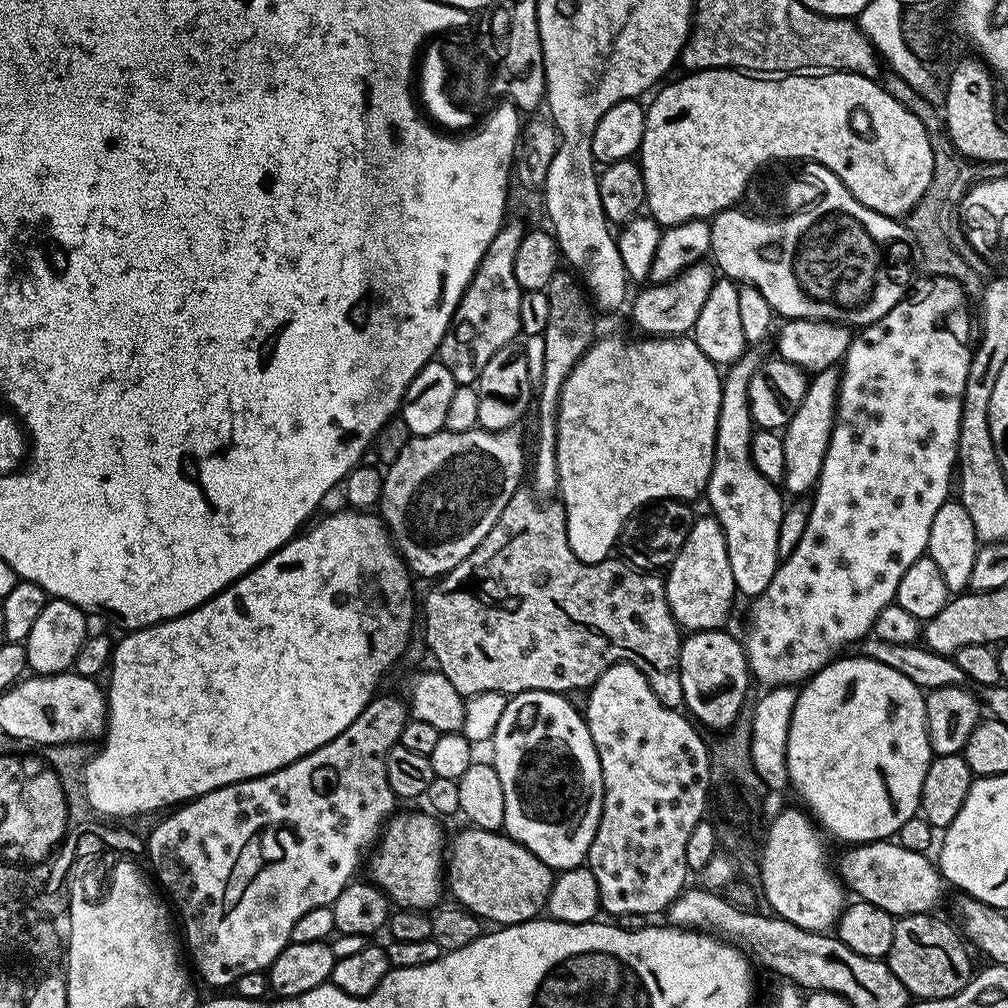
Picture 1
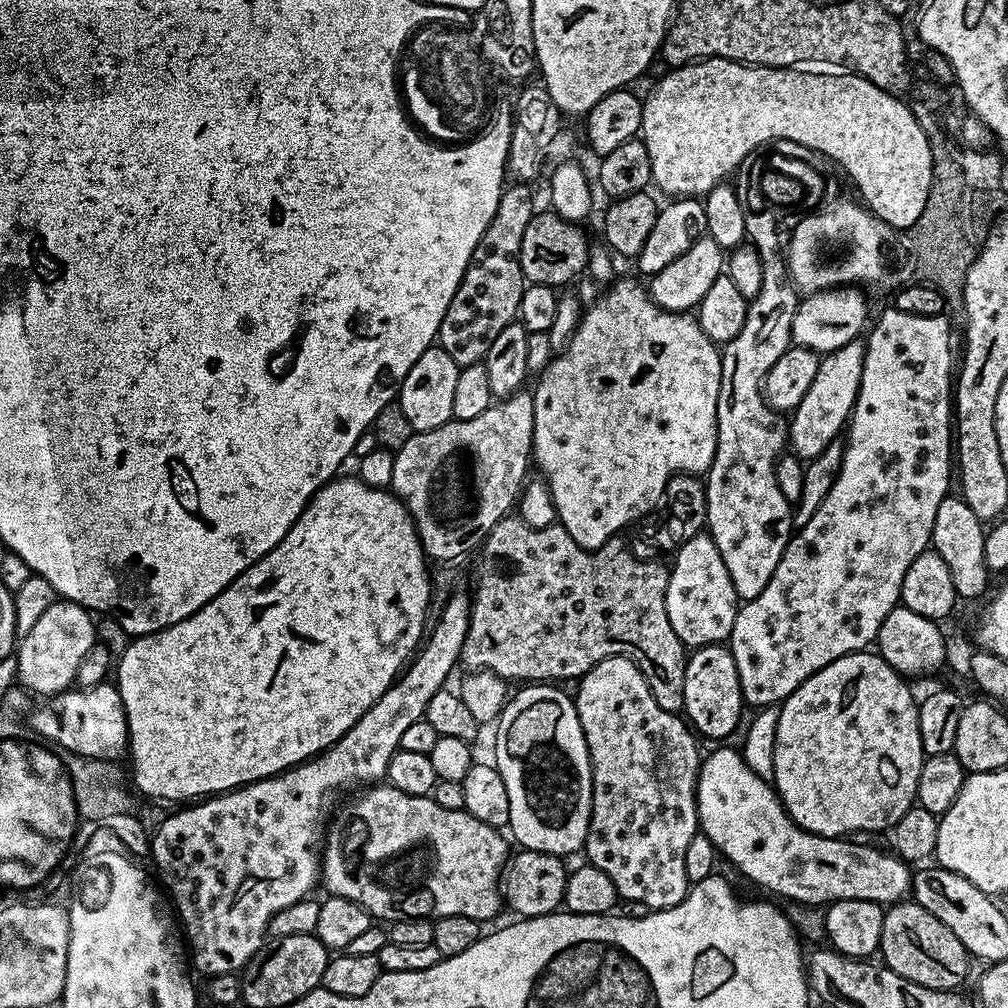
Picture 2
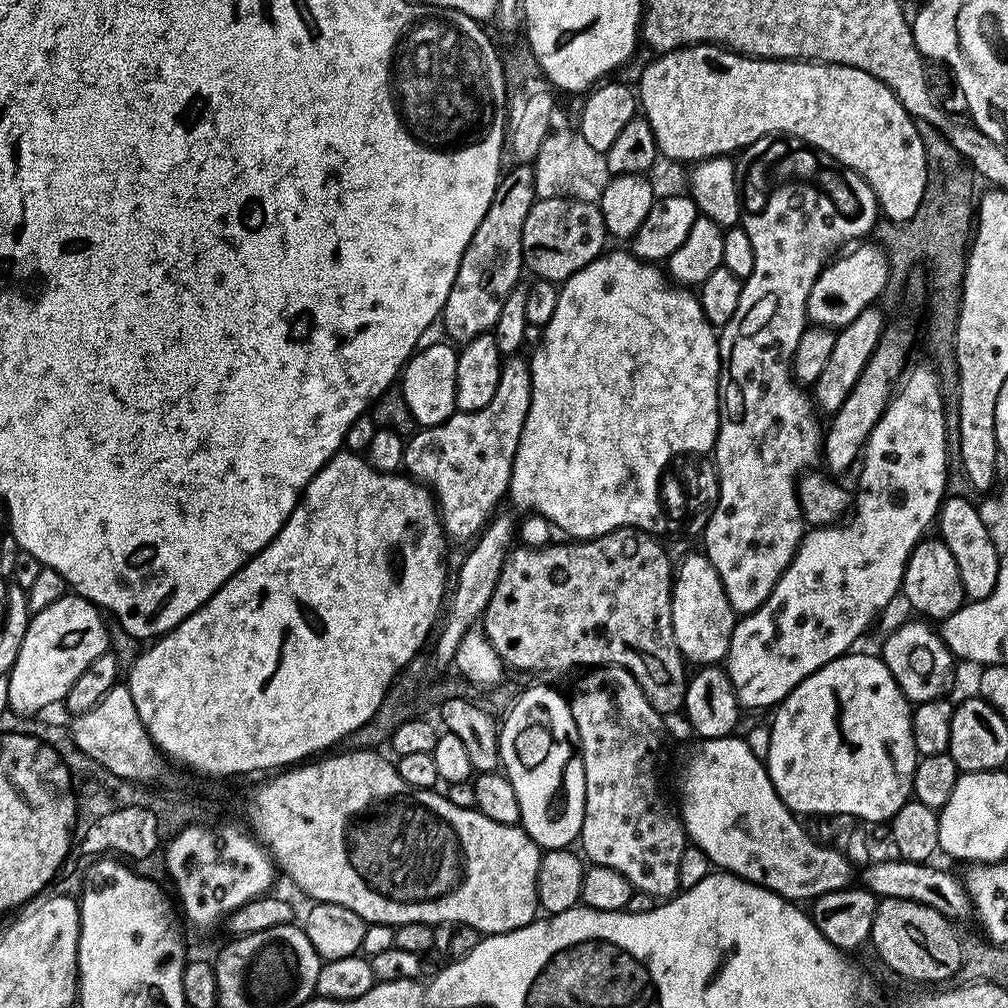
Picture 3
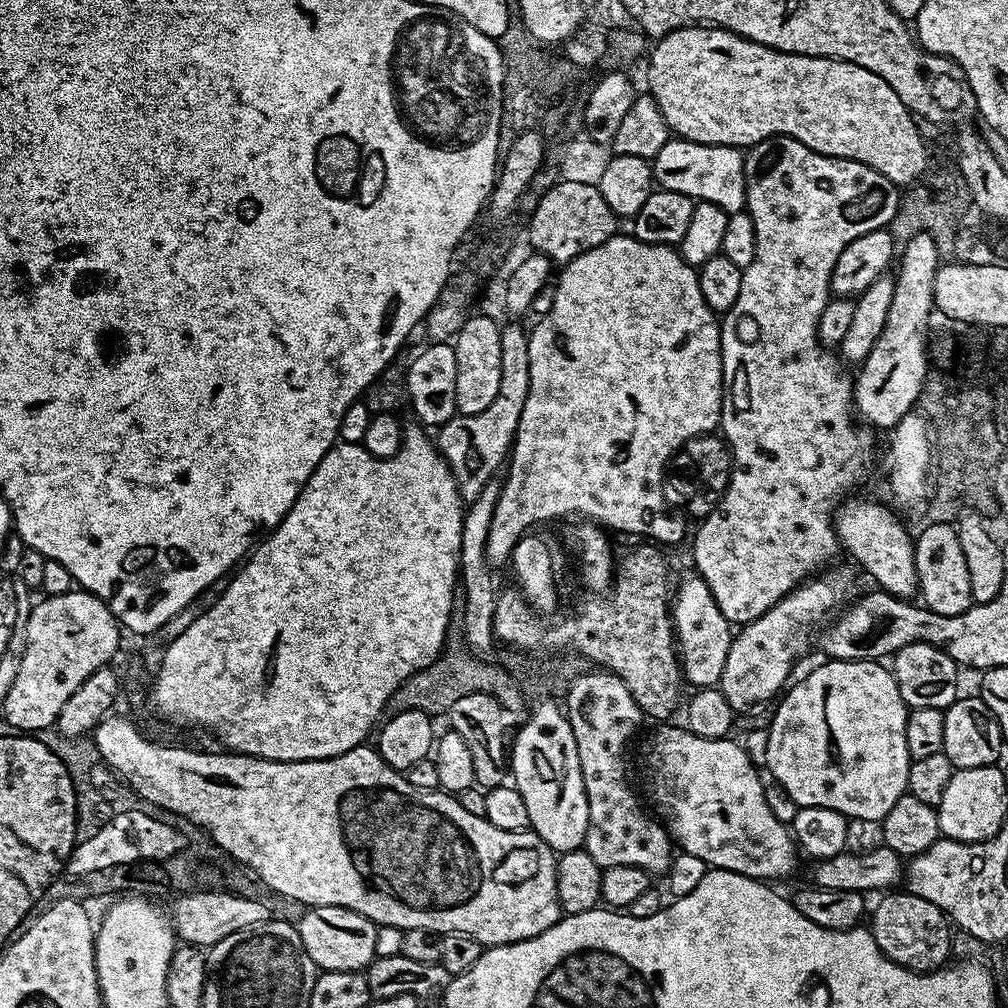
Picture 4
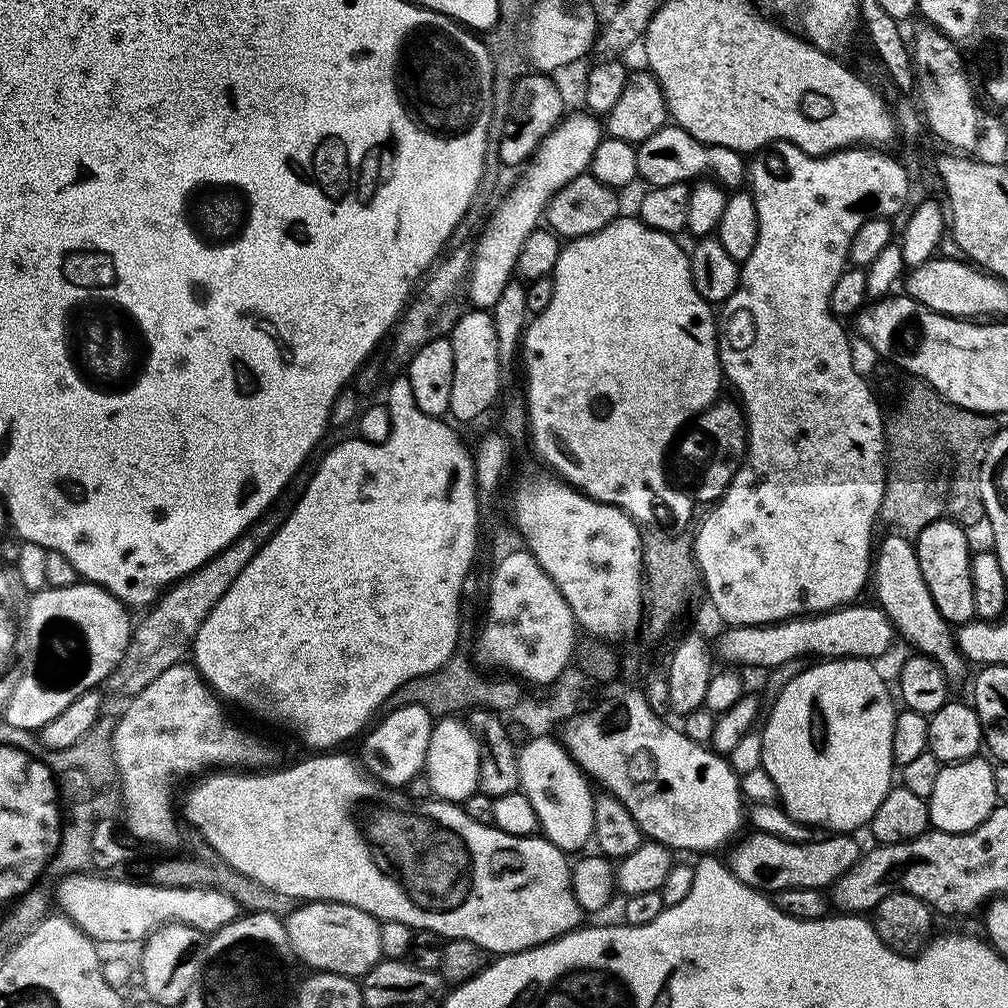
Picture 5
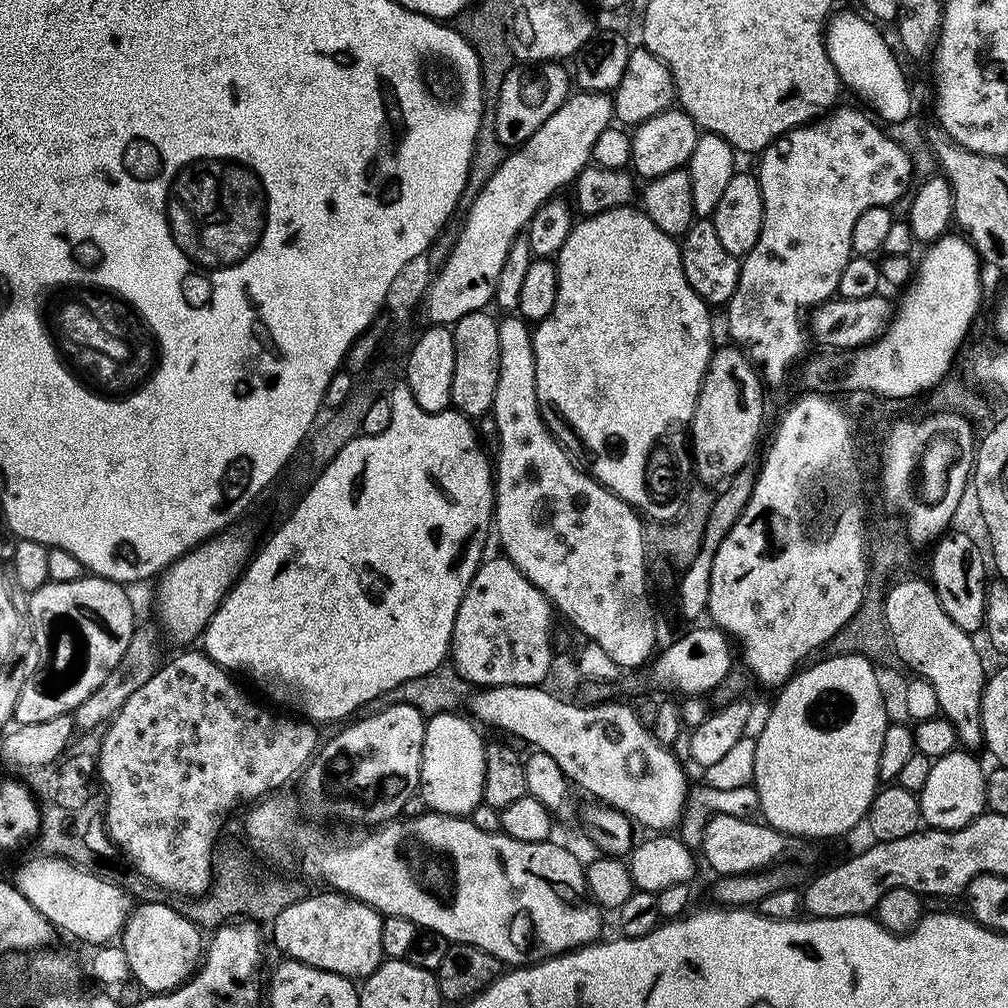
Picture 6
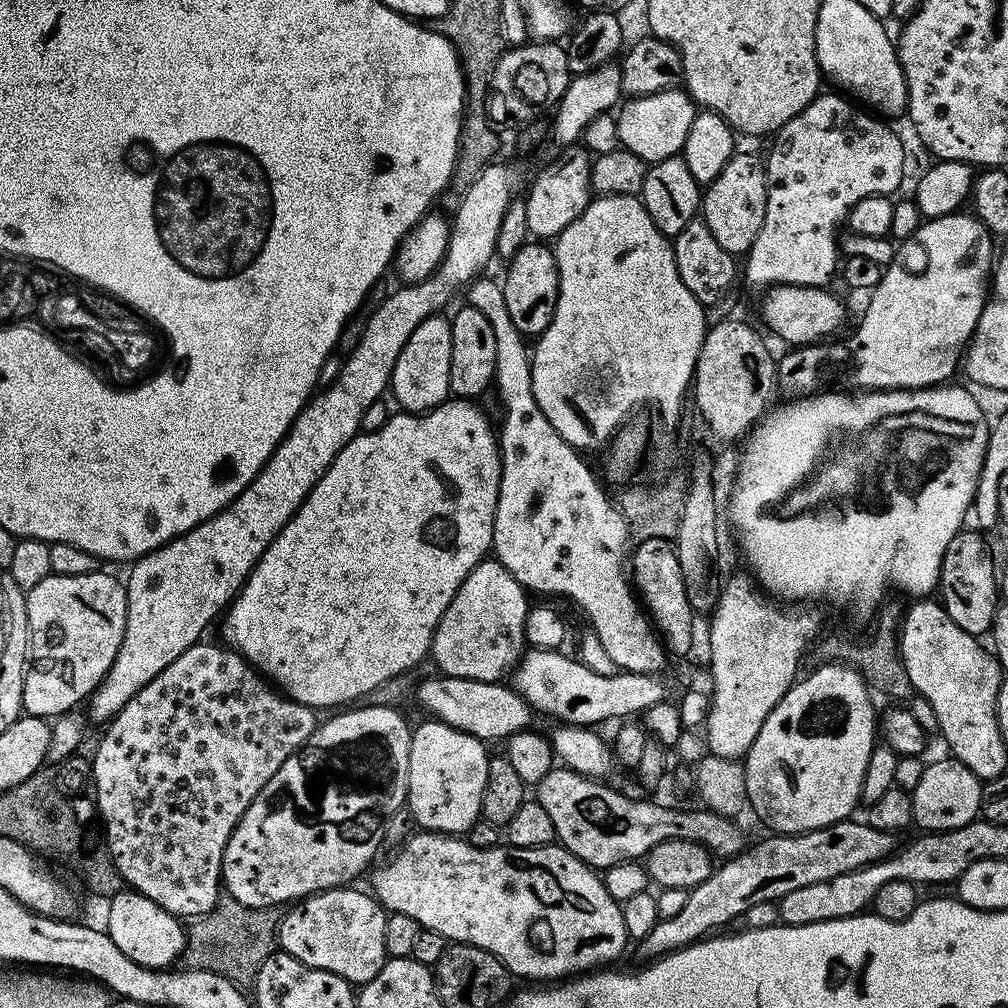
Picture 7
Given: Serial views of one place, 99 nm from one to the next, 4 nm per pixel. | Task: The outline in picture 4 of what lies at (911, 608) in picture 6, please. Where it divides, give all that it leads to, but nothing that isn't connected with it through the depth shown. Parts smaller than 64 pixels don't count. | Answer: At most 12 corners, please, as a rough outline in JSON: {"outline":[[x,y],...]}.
{"outline":[[843,499],[836,539],[891,596],[917,595],[916,546],[887,503]]}

